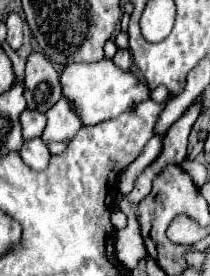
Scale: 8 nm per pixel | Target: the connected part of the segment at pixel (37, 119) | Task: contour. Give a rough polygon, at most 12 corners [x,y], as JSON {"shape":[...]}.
{"shape":[[34,110],[22,112],[24,138],[42,136],[46,116]]}

